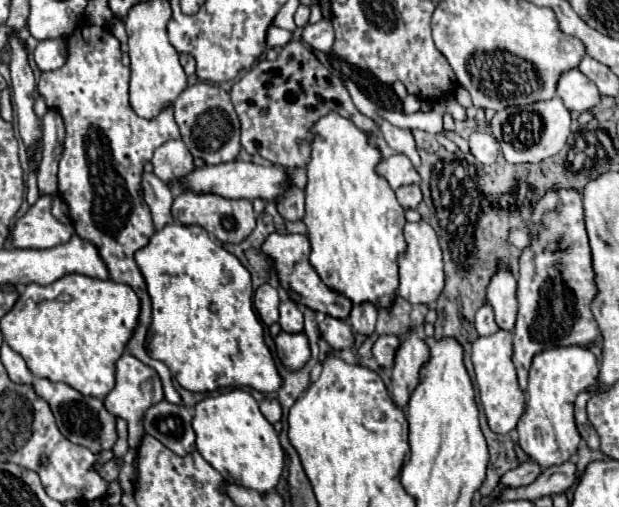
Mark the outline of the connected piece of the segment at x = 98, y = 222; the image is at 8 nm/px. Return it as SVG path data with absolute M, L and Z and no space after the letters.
M80 25L70 37L68 37L68 59L66 63L56 69L42 73L38 83L38 93L46 99L48 107L56 107L66 123L66 141L64 141L64 155L60 161L58 171L58 193L70 207L70 219L74 225L74 231L78 237L94 243L98 247L98 253L102 255L102 261L106 263L106 269L110 271L110 279L116 283L126 283L134 289L134 293L140 299L140 317L138 327L134 329L132 339L128 341L128 351L148 367L154 367L162 379L164 385L164 399L170 403L182 403L178 391L172 385L172 375L168 367L156 359L152 359L146 353L146 333L150 327L150 297L146 291L146 283L142 279L142 273L138 271L138 265L134 263L134 253L142 247L146 247L148 239L154 233L154 223L150 217L150 209L146 207L140 191L140 175L144 165L152 159L154 149L158 149L162 143L170 139L178 139L180 131L174 121L172 107L164 109L156 119L146 121L138 117L130 103L128 103L128 79L130 69L120 63L120 41L108 33L104 27L92 27L92 25Z

